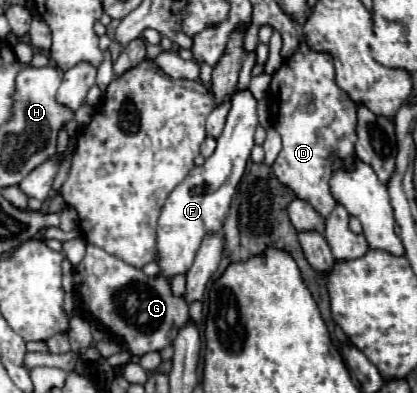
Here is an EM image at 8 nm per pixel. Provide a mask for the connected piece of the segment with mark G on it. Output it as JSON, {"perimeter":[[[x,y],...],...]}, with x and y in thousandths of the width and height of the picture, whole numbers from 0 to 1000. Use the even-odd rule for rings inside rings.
{"perimeter":[[[209,623],[199,664],[180,679],[175,715],[223,822],[247,827],[266,858],[309,878],[309,893],[333,908],[400,883],[453,812],[453,771],[415,751],[400,705],[353,705],[338,684],[233,634],[233,623]]]}

